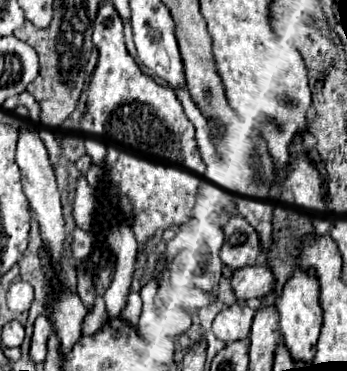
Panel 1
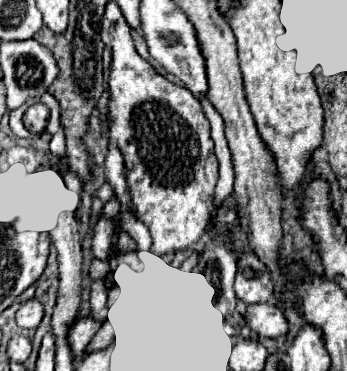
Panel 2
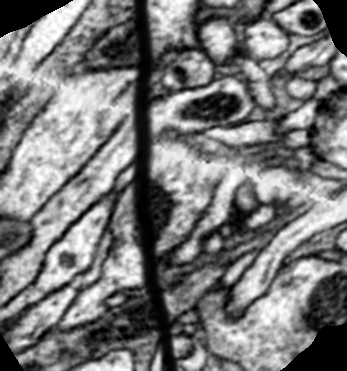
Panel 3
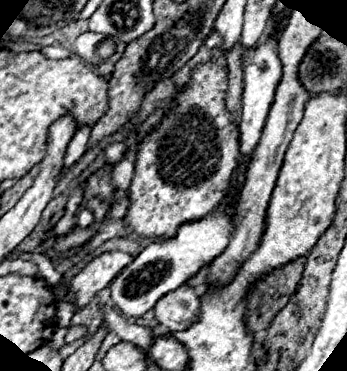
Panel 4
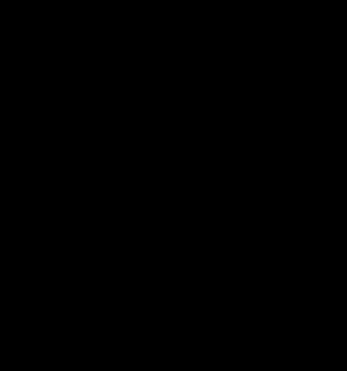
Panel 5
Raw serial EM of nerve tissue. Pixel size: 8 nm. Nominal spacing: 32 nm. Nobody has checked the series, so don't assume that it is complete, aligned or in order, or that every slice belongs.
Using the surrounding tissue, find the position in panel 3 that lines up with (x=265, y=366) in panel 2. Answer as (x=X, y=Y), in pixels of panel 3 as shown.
(x=261, y=19)

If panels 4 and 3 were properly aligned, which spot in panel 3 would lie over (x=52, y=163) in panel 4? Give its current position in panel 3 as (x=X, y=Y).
(x=273, y=255)

